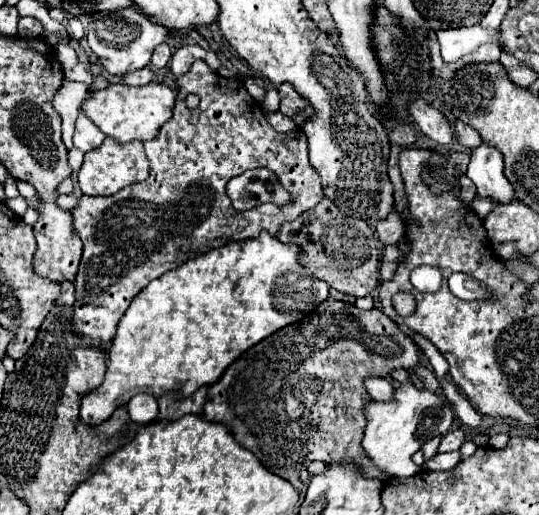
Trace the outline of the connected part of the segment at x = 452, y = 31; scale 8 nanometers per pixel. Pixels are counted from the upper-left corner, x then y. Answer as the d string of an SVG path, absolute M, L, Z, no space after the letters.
M469 26L469 28L449 28L437 32L437 42L441 46L441 56L445 62L459 60L461 56L485 44L485 40L497 40L499 44L499 30L489 32L481 26Z

